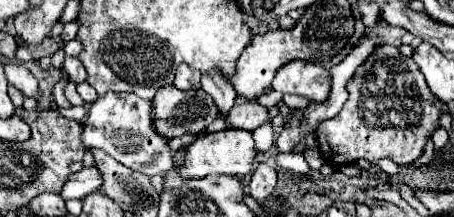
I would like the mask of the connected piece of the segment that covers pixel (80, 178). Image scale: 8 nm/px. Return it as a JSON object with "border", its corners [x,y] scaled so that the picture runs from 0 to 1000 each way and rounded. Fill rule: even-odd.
{"border":[[[203,765],[203,774],[181,774],[176,793],[159,802],[159,811],[145,829],[132,903],[137,903],[141,922],[154,922],[154,912],[176,912],[176,922],[181,922],[181,912],[189,912],[194,894],[211,885],[216,866],[220,866],[220,793],[211,793],[207,765]]]}

